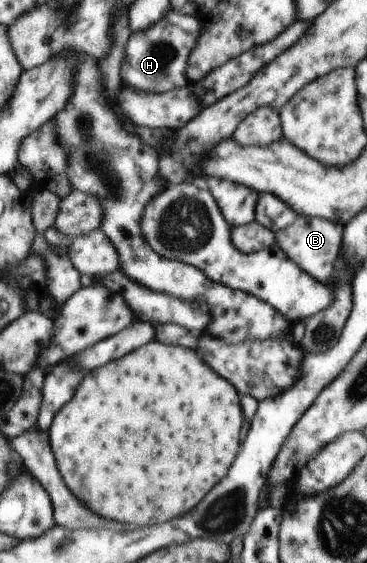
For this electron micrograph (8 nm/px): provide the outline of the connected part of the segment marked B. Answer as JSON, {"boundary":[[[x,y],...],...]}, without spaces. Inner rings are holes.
{"boundary":[[[298,216],[289,227],[274,233],[274,243],[299,266],[299,269],[320,282],[328,283],[340,251],[342,236],[343,226],[337,222],[316,217]]]}

